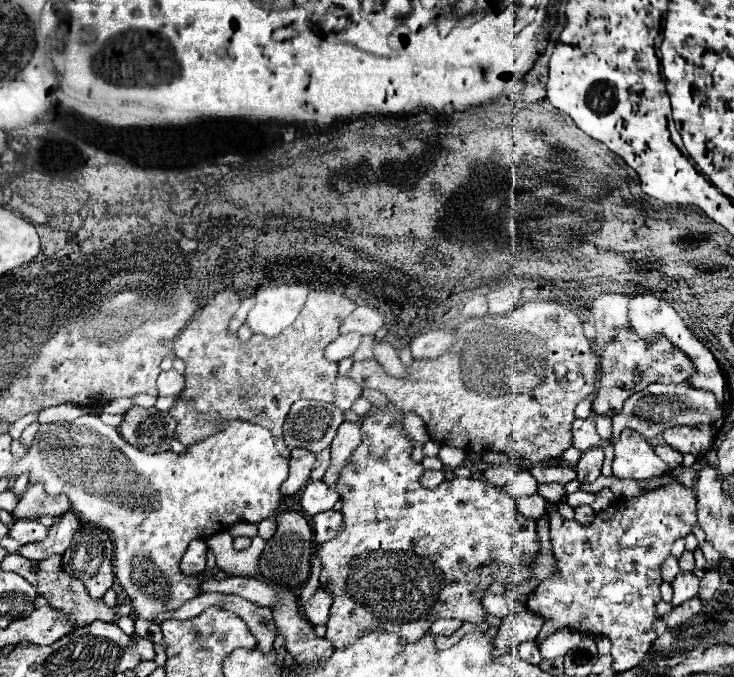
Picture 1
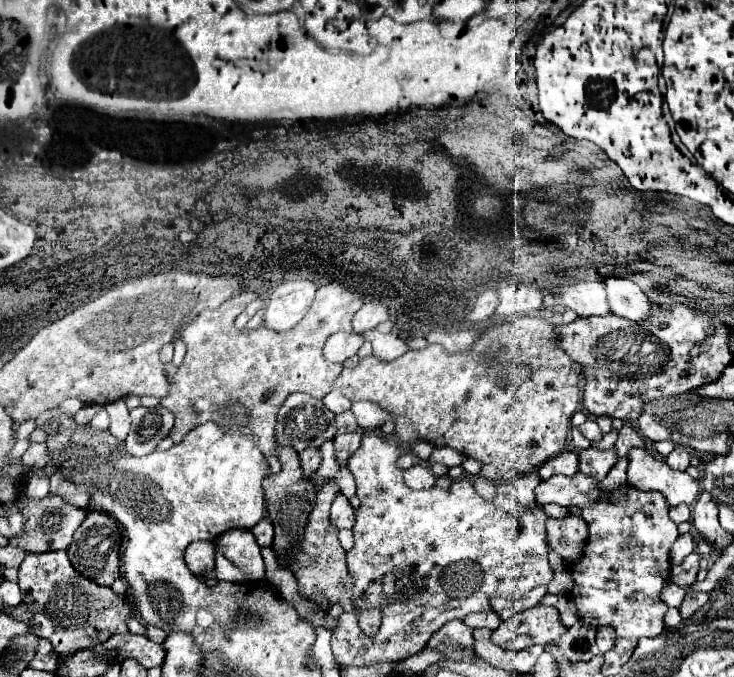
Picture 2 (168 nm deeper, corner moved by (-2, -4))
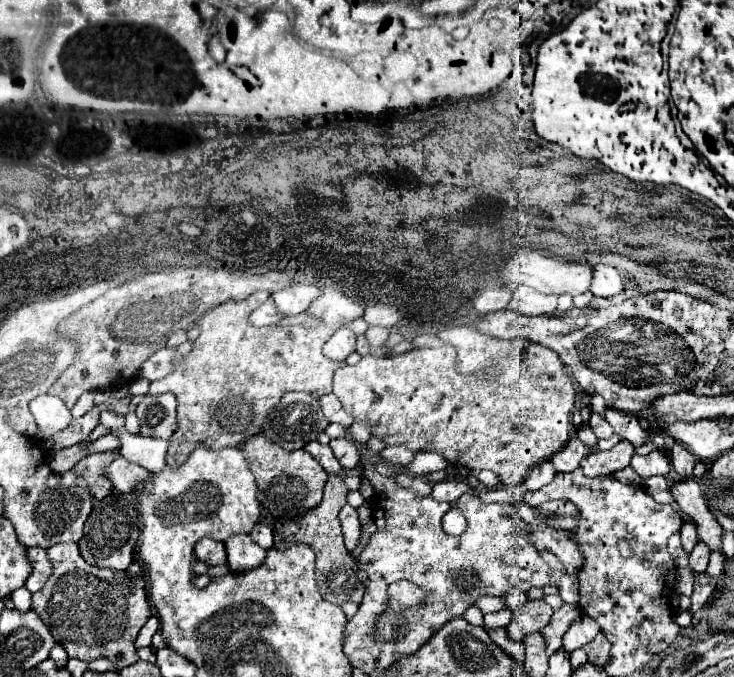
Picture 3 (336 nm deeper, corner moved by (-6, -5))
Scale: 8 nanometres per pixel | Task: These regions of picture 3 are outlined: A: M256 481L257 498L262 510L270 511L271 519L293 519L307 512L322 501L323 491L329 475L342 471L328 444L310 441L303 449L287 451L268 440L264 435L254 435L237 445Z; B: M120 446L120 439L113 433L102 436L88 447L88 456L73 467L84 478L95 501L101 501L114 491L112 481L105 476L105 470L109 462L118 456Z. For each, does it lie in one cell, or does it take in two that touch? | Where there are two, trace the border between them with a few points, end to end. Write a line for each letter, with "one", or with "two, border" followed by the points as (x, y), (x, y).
A: two, border (302, 450), (305, 450), (329, 474)
B: two, border (117, 451), (105, 450), (103, 452), (94, 452), (88, 456)

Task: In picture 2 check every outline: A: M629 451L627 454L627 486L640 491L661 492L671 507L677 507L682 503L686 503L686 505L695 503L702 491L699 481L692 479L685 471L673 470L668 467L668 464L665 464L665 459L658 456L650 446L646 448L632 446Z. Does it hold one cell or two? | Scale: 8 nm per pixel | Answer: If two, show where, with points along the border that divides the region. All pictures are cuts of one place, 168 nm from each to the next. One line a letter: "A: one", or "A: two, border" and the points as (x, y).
A: one

